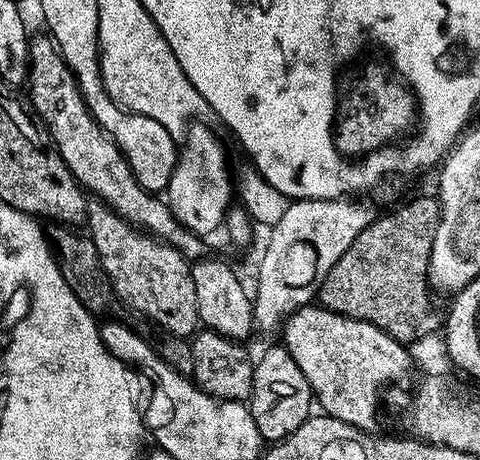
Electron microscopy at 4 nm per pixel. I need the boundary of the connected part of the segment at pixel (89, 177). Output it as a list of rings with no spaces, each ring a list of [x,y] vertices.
[[[46,34],[43,35],[37,36],[36,39],[34,36],[29,43],[31,58],[26,77],[26,82],[31,83],[29,103],[42,123],[47,126],[55,148],[79,186],[88,192],[95,191],[96,200],[106,203],[139,230],[171,244],[187,260],[204,258],[203,243],[199,240],[202,238],[188,227],[182,227],[171,212],[170,206],[158,194],[148,191],[135,180],[119,151],[119,146],[108,137],[105,129],[101,129],[101,125],[97,125],[97,121],[89,113],[77,81],[65,65],[55,40]]]

